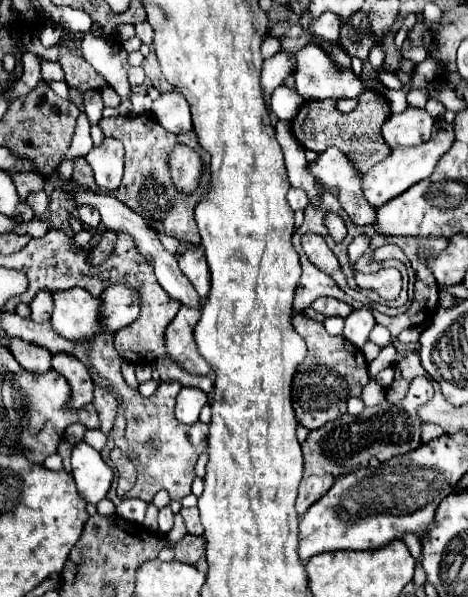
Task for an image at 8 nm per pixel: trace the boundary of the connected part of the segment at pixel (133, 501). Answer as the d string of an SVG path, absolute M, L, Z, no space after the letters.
M126 497L126 499L122 499L122 503L116 507L116 515L122 517L122 519L126 519L128 523L138 523L138 525L142 525L144 515L146 515L146 507L148 507L146 501L136 499L136 497Z

